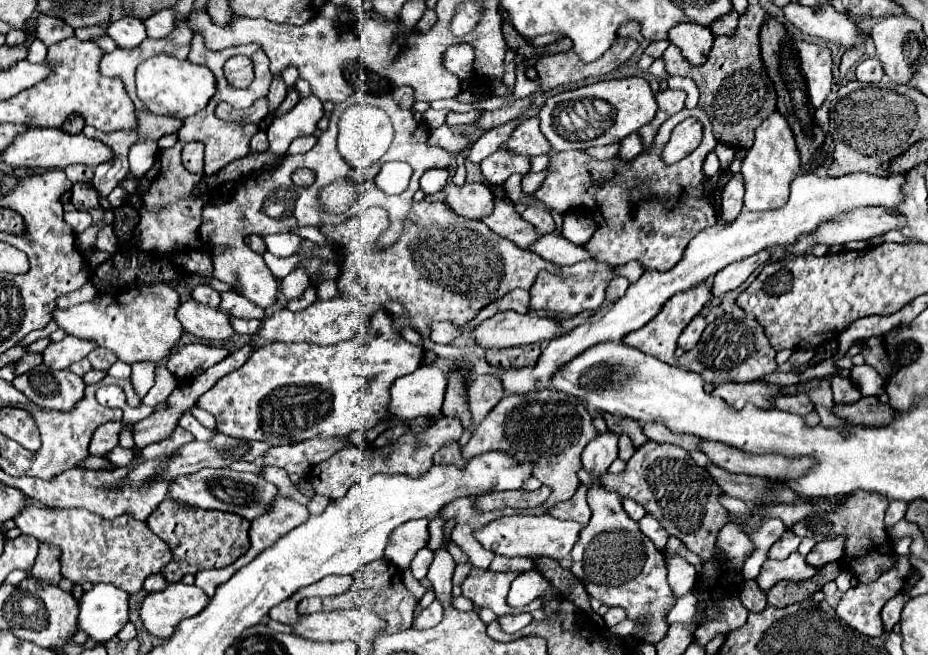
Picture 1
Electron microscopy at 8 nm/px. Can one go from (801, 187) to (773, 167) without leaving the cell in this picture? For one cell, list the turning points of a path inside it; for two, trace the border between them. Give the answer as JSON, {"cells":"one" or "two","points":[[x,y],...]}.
{"cells":"two","points":[[744,209],[759,212],[782,207],[787,202],[793,179],[800,175],[800,172]]}

